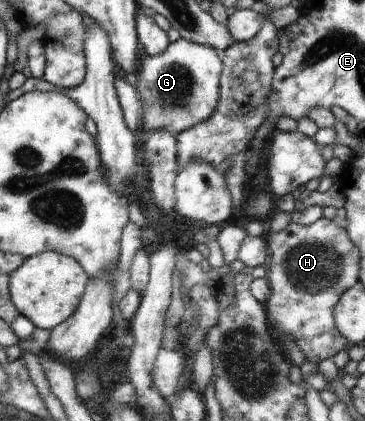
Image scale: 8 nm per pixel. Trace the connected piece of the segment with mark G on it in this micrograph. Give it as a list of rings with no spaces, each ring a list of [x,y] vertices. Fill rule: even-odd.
[[[180,38],[171,42],[163,53],[141,53],[137,78],[139,97],[143,101],[143,115],[139,133],[167,131],[173,137],[207,121],[217,107],[223,63],[219,53],[209,45],[201,45]]]

